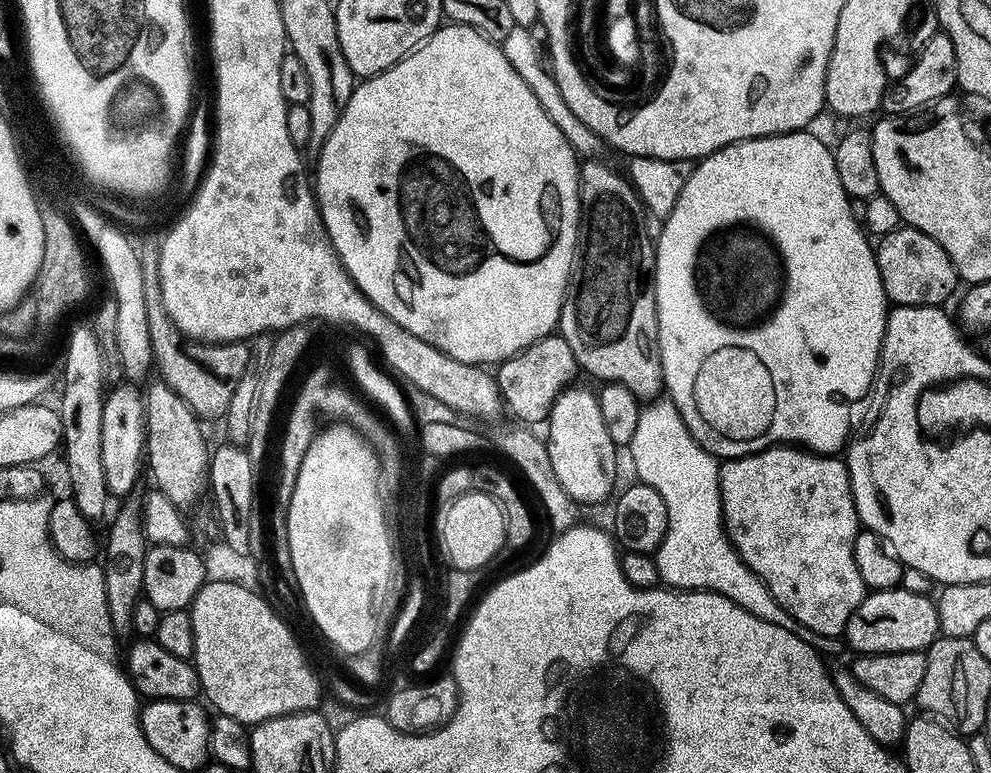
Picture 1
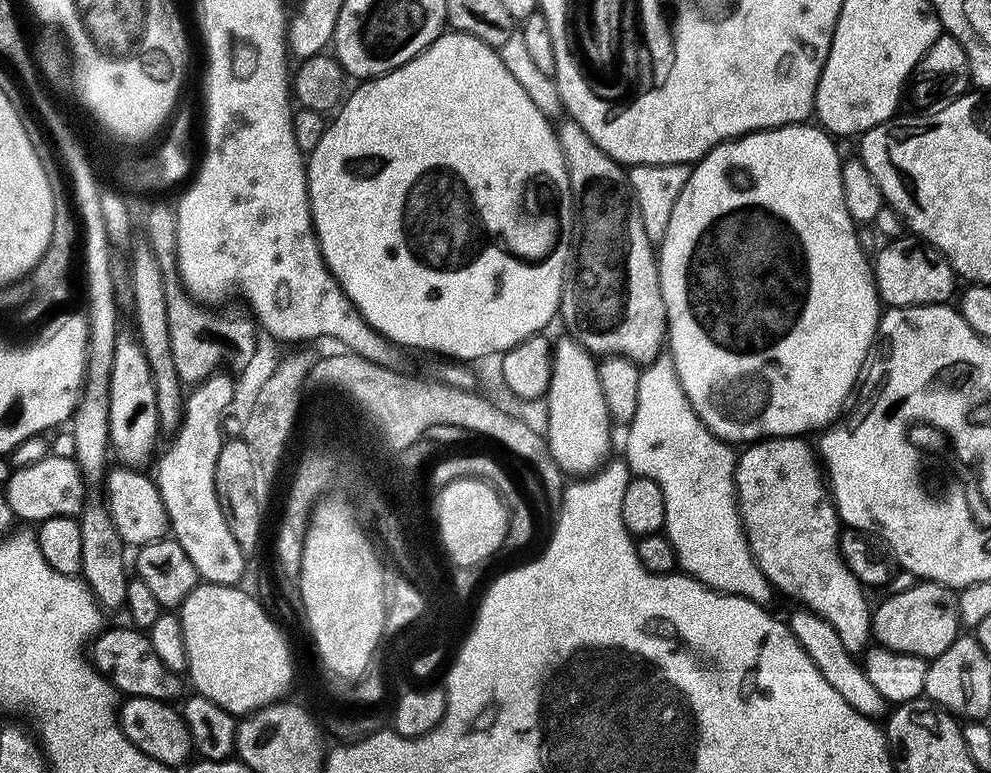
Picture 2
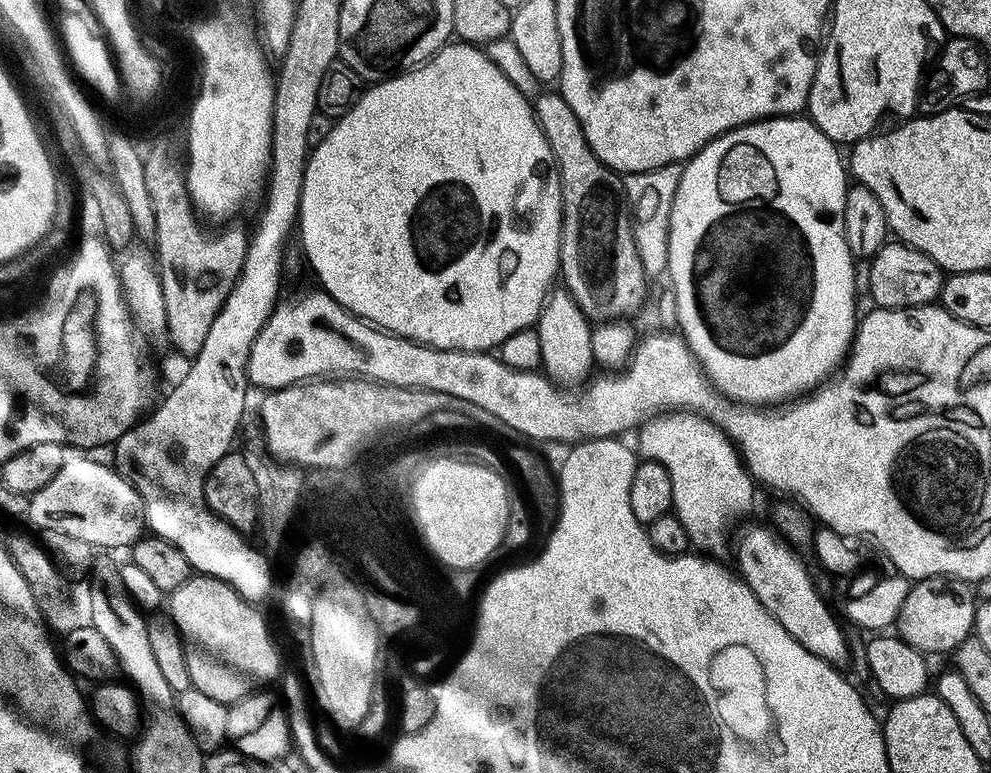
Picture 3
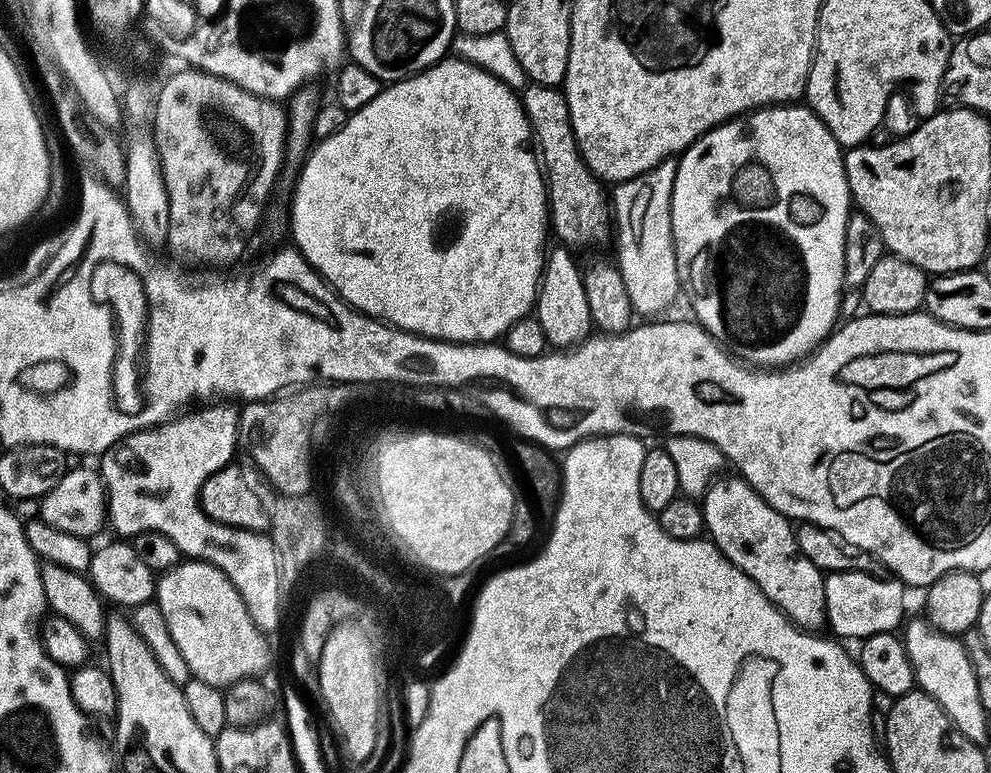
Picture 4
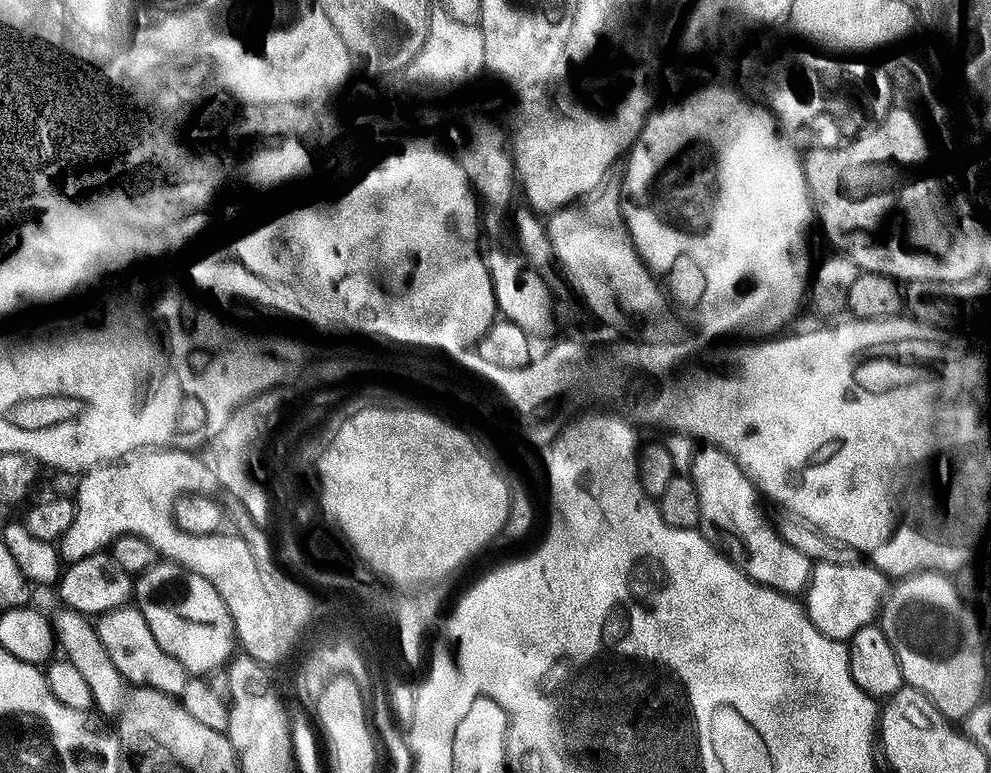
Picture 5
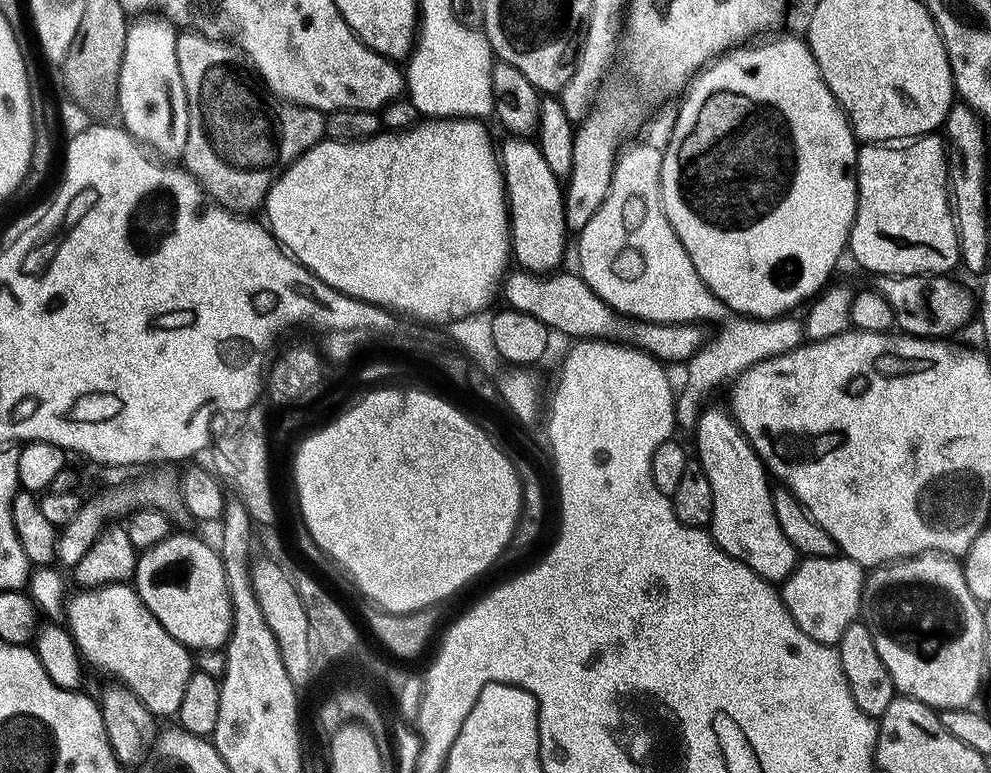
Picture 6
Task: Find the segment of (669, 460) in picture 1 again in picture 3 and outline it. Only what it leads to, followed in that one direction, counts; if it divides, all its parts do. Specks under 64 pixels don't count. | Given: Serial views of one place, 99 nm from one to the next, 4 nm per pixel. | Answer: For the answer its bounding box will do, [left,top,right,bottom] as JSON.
[638,410,754,558]

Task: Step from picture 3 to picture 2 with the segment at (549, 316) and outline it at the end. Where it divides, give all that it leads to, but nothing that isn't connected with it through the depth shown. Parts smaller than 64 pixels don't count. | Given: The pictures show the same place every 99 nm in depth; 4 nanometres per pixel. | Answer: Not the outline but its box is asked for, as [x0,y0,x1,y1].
[546,335,614,478]

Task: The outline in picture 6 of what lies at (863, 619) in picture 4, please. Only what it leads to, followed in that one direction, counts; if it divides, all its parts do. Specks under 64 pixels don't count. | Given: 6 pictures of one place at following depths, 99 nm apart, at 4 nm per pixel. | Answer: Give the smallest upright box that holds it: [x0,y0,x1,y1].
[780,554,865,645]

